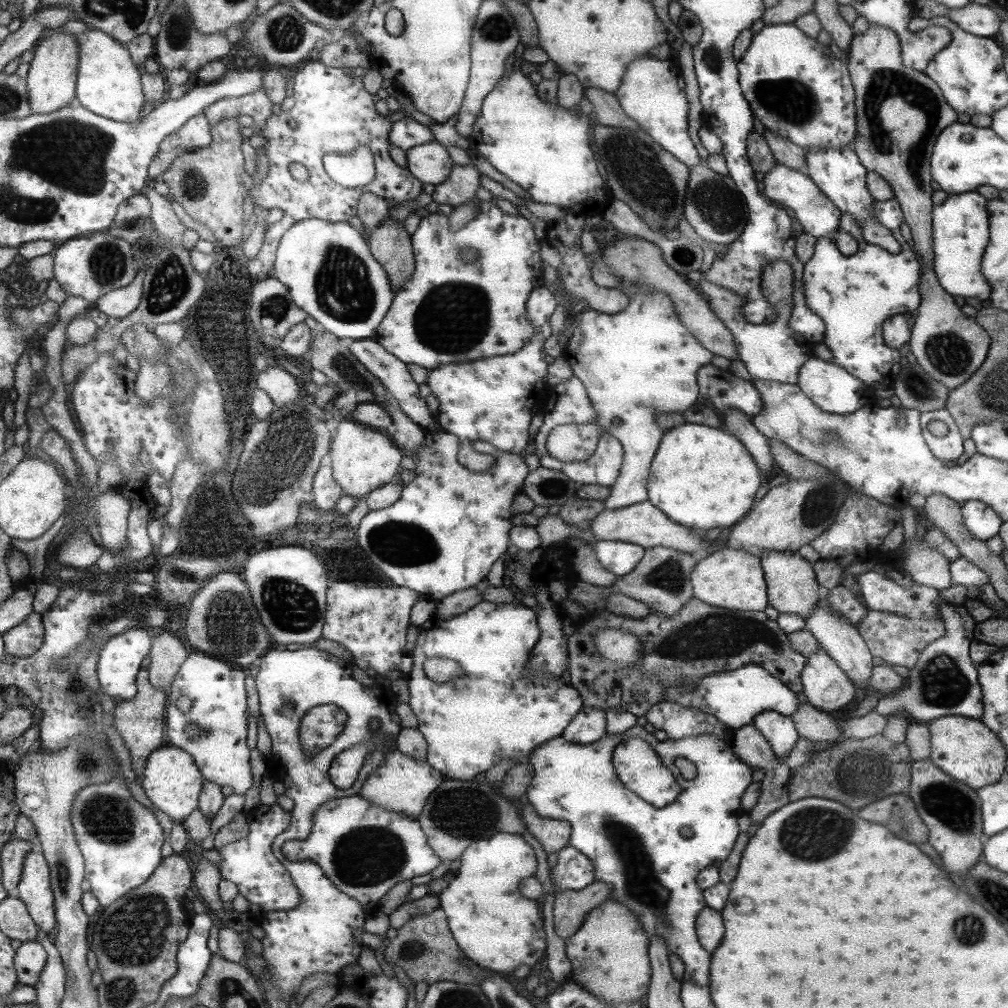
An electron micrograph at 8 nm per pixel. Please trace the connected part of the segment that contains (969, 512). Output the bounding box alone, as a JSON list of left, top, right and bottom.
[960,501,1003,541]

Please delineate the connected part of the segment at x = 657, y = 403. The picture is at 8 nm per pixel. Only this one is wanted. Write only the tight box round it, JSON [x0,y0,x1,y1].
[545,290,713,510]

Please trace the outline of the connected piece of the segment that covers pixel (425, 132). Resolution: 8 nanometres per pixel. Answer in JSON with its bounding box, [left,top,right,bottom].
[388,117,433,152]

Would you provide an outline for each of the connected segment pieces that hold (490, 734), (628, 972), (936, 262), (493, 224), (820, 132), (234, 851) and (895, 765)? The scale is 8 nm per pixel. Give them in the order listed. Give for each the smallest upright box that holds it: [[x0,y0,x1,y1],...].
[[405,601,583,780],[564,899,651,1004],[933,191,992,301],[374,200,542,371],[735,23,856,150],[215,802,300,915],[787,734,913,810]]

